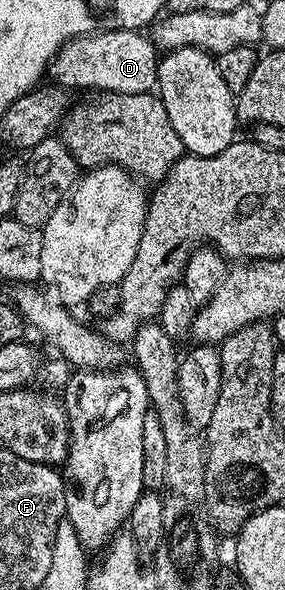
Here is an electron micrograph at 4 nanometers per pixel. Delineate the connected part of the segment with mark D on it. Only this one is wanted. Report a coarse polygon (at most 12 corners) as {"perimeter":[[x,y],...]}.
{"perimeter":[[144,32],[71,37],[49,64],[66,90],[152,93]]}

